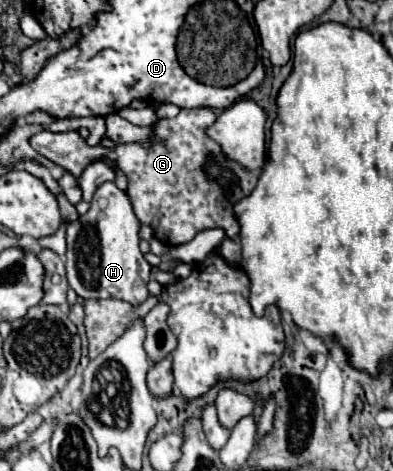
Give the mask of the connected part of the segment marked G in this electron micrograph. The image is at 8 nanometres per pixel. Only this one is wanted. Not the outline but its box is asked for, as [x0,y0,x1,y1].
[31,107,258,245]

